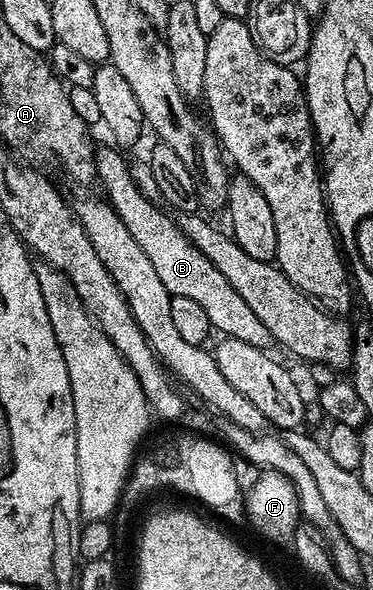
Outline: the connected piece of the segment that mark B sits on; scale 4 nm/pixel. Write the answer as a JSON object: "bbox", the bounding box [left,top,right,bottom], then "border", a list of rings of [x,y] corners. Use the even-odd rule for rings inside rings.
{"bbox":[95,146,273,348],"border":[[[101,146],[96,150],[95,179],[103,186],[102,194],[117,213],[117,217],[125,221],[125,229],[129,229],[133,241],[137,241],[145,257],[149,257],[149,262],[160,281],[164,283],[165,289],[169,289],[171,296],[190,297],[197,301],[197,305],[205,309],[212,328],[220,336],[245,341],[245,345],[270,348],[273,340],[269,329],[265,329],[265,324],[254,315],[253,309],[249,309],[249,305],[239,296],[237,289],[233,289],[233,285],[225,281],[225,277],[217,270],[217,265],[213,265],[213,261],[209,261],[209,257],[205,257],[205,253],[201,253],[201,249],[197,249],[197,245],[190,243],[185,233],[181,233],[174,218],[170,214],[167,216],[168,212],[156,200],[145,197],[145,193],[137,189],[128,160],[123,160],[118,155],[120,152],[115,151]]]}

